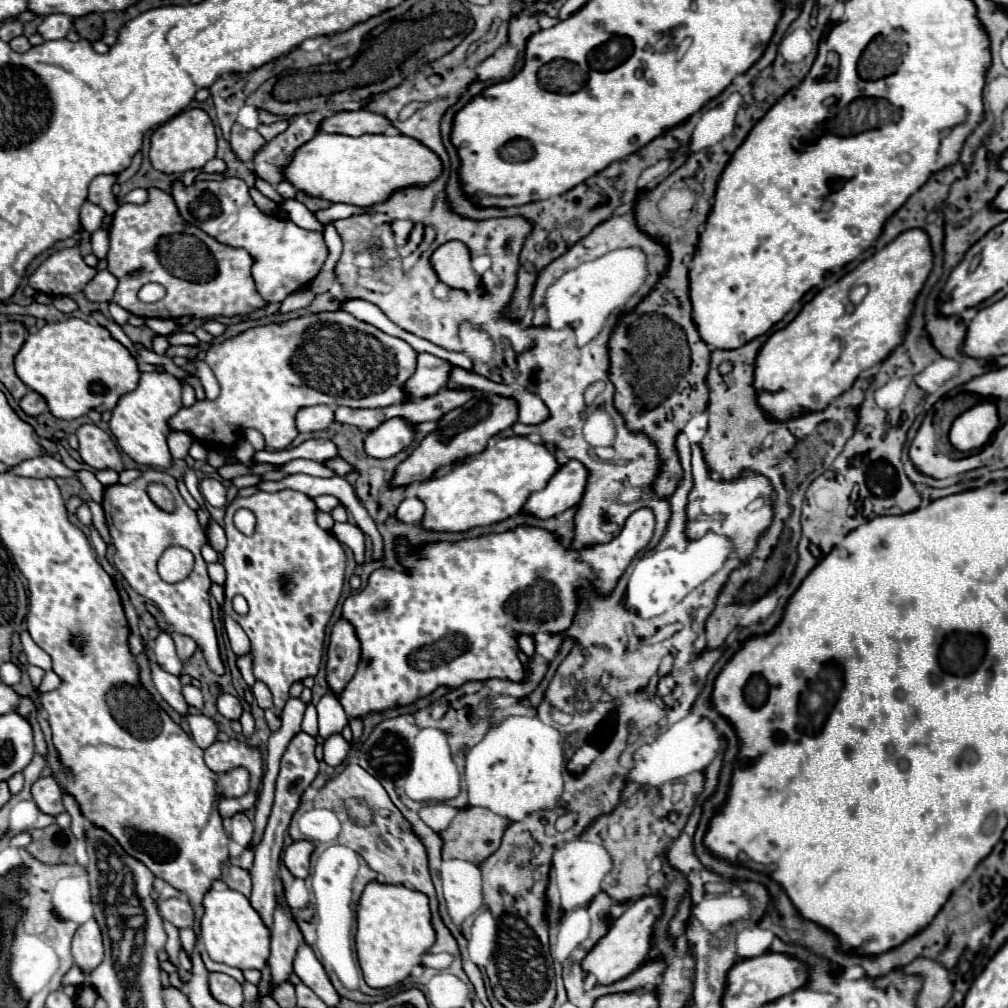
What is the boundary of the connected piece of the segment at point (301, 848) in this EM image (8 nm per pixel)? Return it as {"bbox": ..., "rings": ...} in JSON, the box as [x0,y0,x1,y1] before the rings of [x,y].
{"bbox":[283,841,313,879],"rings":[[[293,841],[283,853],[283,861],[295,877],[307,879],[309,865],[311,865],[311,853],[313,853],[311,841]]]}

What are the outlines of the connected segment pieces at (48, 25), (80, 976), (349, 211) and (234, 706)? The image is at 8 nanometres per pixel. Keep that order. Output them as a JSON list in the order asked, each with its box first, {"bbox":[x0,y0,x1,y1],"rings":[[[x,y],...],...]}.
[{"bbox":[37,13,73,39],"rings":[[[53,13],[43,19],[43,23],[39,25],[37,31],[45,39],[63,39],[63,37],[67,37],[69,29],[73,29],[73,17],[63,15],[63,13]]]},{"bbox":[63,965,87,987],"rings":[[[75,965],[75,967],[71,967],[71,971],[63,977],[63,985],[69,985],[69,983],[71,983],[71,985],[77,985],[77,987],[79,987],[85,979],[87,979],[87,973],[85,973],[81,967]]]},{"bbox":[317,203,369,225],"rings":[[[335,203],[331,205],[329,209],[325,211],[317,211],[317,219],[325,225],[329,221],[335,221],[335,219],[345,219],[345,217],[351,217],[351,215],[359,215],[359,213],[367,213],[369,209],[363,209],[363,207],[357,207],[357,205],[345,205],[345,203]]]},{"bbox":[217,693,243,719],"rings":[[[221,693],[221,695],[219,695],[217,709],[219,709],[219,713],[221,713],[223,717],[227,717],[227,719],[239,719],[241,713],[243,713],[241,701],[239,701],[235,695],[229,695],[229,693]]]}]

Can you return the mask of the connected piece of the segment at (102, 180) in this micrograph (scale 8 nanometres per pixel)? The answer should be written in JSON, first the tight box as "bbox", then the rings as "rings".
{"bbox":[87,173,119,213],"rings":[[[113,173],[113,175],[99,175],[89,185],[89,197],[87,199],[93,201],[95,205],[99,205],[101,209],[105,209],[107,213],[111,213],[115,209],[115,201],[117,199],[115,199],[111,187],[117,181],[117,177],[119,177],[117,173]]]}

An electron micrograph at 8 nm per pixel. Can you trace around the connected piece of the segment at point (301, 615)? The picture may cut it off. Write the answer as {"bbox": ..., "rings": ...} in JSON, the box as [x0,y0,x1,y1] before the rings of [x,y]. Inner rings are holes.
{"bbox":[223,489,345,715],"rings":[[[283,489],[275,493],[257,491],[247,499],[237,499],[229,503],[223,527],[227,531],[227,547],[223,551],[223,565],[227,569],[223,609],[247,633],[251,641],[253,673],[259,681],[267,683],[267,687],[271,689],[277,707],[275,711],[279,715],[281,707],[289,699],[289,687],[305,677],[315,677],[319,671],[325,647],[325,629],[343,589],[345,551],[329,531],[317,525],[317,505],[313,503],[313,499],[293,489]],[[241,507],[253,511],[257,517],[257,527],[251,537],[243,535],[233,523],[233,515]],[[235,595],[243,595],[249,603],[249,613],[245,617],[233,611],[231,601]]]}

